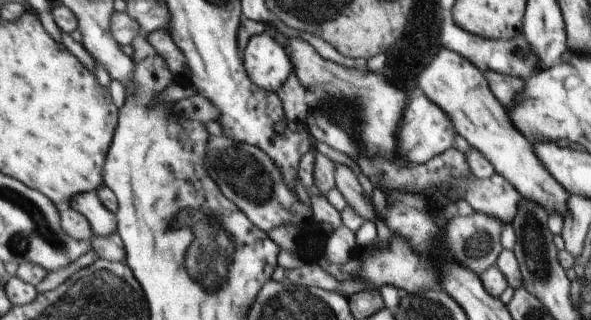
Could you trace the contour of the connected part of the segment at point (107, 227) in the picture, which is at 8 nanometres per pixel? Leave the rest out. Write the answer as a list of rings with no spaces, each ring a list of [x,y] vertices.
[[[96,192],[79,194],[68,204],[88,219],[94,237],[104,238],[117,232],[117,216],[102,205]]]

